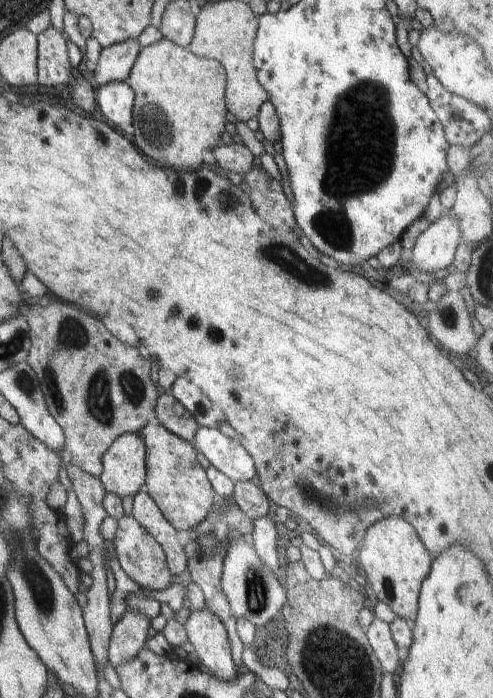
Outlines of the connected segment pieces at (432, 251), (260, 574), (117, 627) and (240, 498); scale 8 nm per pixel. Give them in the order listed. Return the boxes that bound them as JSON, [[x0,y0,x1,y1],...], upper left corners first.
[[412,214,462,273],[221,534,287,628],[108,612,151,670],[234,481,270,520]]

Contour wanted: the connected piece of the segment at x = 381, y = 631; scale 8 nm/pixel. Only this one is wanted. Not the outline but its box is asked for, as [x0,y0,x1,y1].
[365,616,399,675]

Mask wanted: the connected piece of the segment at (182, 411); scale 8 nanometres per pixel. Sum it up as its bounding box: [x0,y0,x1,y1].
[155,392,199,445]

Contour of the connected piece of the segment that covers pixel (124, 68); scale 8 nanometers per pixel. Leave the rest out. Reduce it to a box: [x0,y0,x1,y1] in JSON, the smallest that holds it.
[94,38,142,86]

